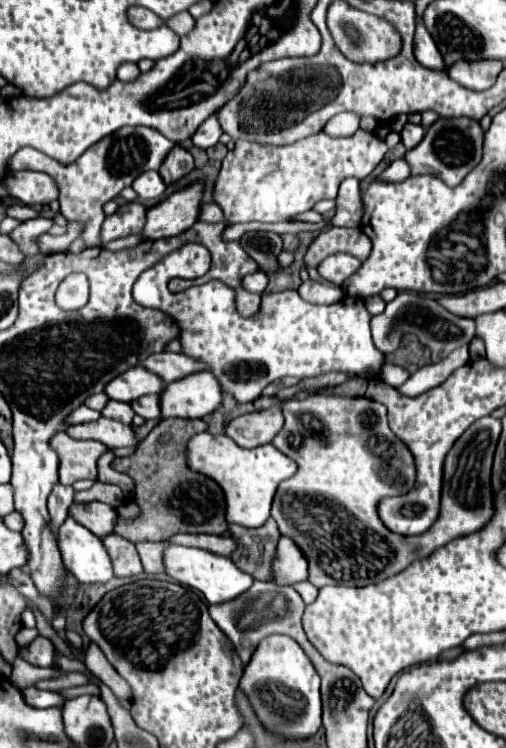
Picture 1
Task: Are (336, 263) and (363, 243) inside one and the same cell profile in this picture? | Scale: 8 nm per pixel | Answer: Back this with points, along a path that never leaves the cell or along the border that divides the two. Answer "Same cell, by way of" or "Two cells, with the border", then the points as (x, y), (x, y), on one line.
Two cells, with the border (314, 269), (327, 256), (337, 252), (353, 254), (353, 256), (360, 258), (362, 261)

